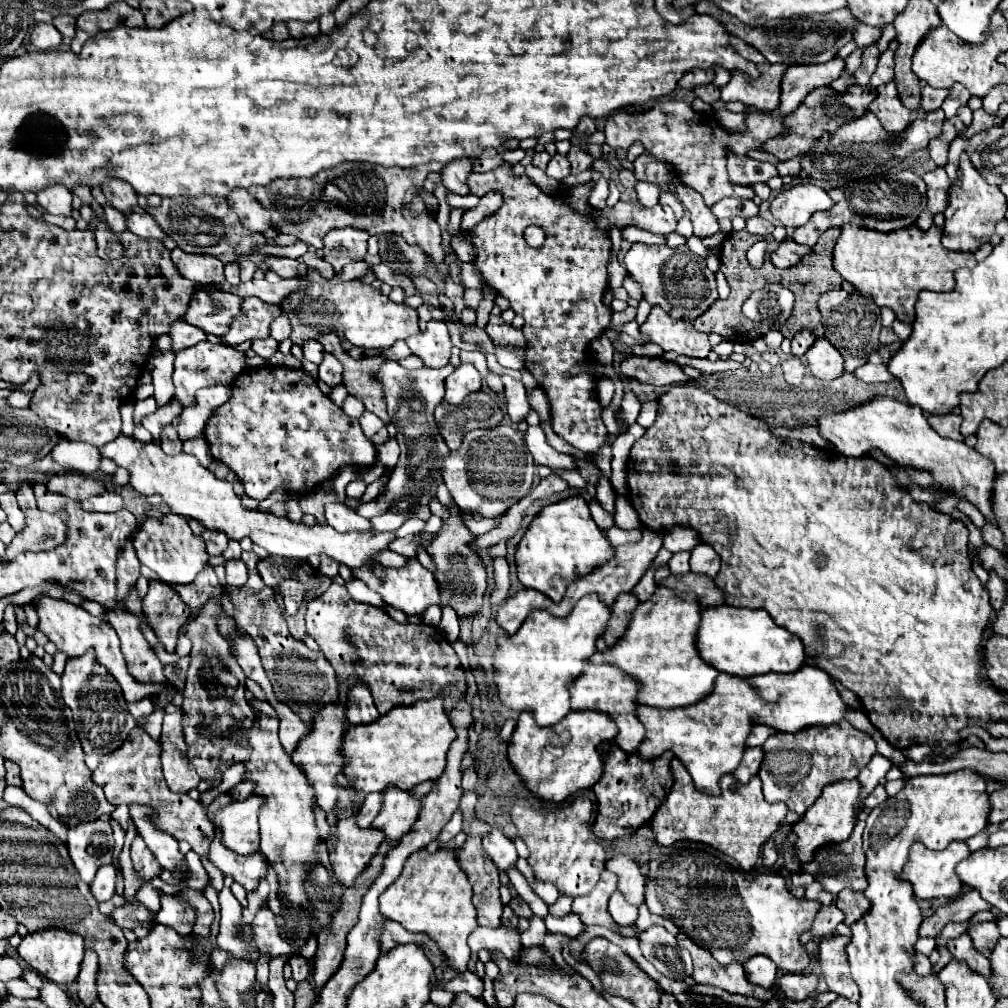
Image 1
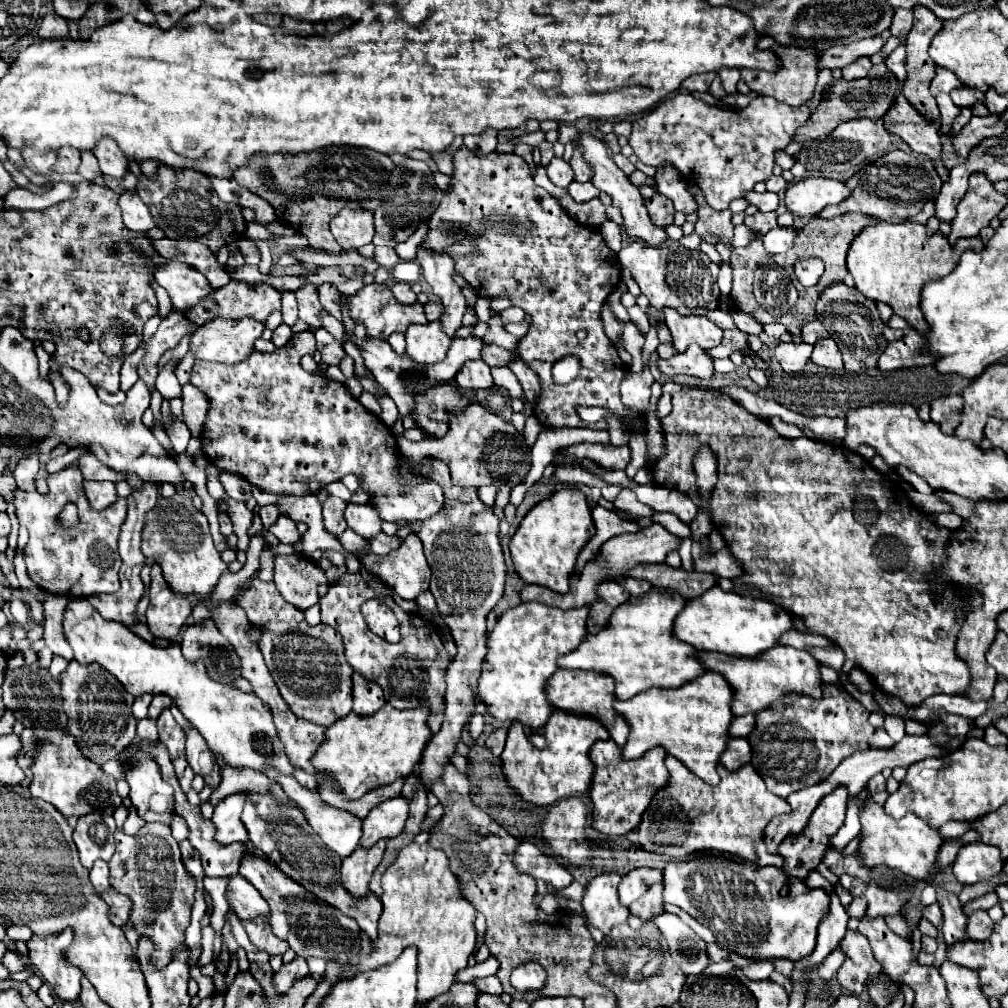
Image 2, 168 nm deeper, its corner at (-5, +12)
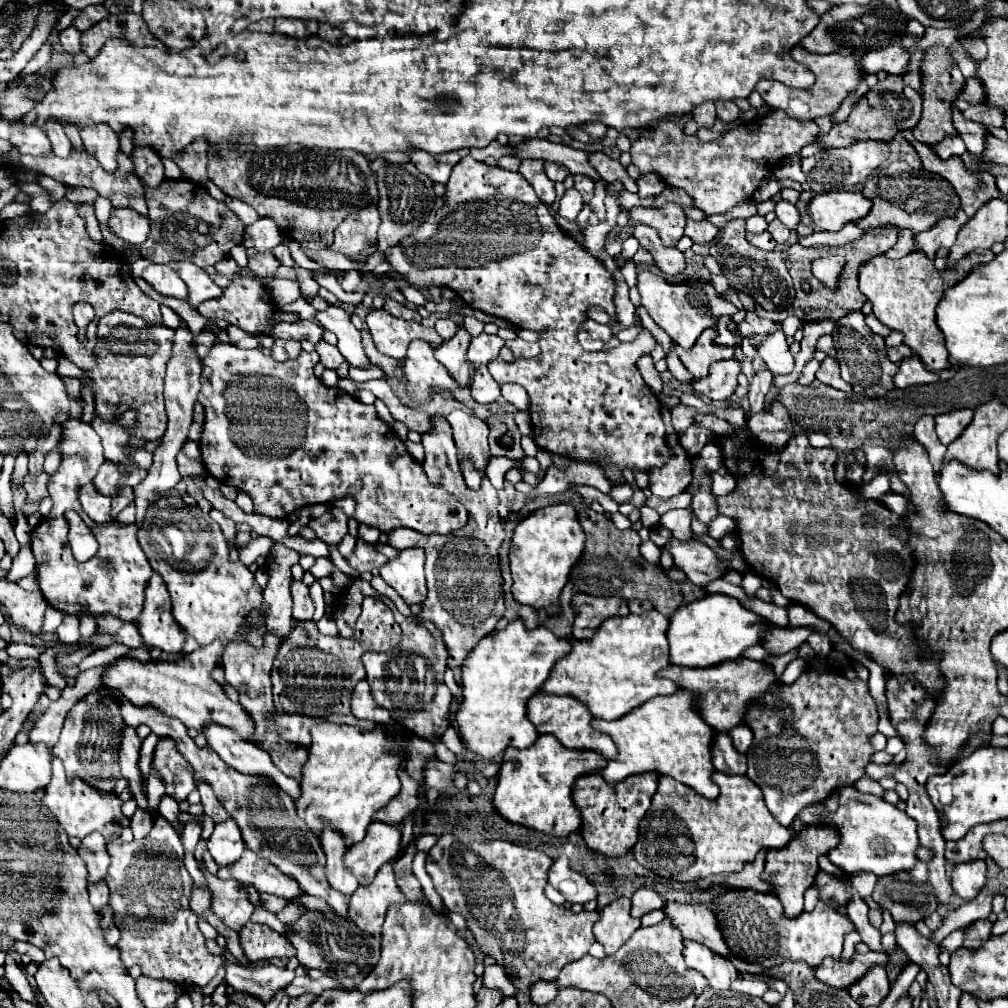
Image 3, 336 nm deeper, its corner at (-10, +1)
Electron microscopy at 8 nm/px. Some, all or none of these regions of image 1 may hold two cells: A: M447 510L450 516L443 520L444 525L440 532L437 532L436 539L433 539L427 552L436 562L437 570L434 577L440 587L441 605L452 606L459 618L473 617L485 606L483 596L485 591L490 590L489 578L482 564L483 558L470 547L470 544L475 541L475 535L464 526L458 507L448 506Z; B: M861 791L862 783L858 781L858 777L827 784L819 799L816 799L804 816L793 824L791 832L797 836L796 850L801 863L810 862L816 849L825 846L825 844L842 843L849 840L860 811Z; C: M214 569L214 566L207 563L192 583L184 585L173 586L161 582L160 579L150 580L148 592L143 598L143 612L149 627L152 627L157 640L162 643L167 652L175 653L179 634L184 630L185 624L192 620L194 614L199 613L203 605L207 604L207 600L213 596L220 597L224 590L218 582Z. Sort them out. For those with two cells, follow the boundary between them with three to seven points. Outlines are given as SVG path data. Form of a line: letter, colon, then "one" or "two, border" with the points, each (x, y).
A: one
B: one
C: two, border (174, 586), (175, 592), (193, 614)

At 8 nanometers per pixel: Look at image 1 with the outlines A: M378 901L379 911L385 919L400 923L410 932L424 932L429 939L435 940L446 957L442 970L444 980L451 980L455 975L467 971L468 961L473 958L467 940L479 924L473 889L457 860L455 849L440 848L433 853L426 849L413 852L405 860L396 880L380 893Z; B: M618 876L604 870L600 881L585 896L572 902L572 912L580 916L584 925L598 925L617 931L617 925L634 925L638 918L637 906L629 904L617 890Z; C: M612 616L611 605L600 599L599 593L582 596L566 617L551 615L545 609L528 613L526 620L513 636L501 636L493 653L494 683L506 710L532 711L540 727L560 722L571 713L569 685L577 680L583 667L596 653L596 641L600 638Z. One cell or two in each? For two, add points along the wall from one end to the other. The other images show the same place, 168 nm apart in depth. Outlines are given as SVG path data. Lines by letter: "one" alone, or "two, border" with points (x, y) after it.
A: one
B: two, border (616, 890), (608, 898), (607, 910), (617, 924)
C: one

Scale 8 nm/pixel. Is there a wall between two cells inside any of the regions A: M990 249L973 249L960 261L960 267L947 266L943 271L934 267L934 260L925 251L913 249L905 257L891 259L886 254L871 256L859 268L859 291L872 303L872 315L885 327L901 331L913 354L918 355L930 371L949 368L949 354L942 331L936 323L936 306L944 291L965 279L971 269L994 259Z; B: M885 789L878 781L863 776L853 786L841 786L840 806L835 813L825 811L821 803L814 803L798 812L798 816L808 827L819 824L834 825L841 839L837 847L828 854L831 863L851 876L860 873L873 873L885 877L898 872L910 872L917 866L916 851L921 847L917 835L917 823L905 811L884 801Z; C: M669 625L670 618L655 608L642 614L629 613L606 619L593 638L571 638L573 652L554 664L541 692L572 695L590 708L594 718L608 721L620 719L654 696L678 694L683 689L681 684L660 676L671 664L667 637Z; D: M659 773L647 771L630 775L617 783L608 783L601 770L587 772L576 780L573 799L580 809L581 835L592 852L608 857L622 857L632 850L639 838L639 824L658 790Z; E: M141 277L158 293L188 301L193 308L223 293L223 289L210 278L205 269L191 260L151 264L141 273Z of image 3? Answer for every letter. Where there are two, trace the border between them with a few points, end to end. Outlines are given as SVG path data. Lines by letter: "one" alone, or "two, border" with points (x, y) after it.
A: one
B: two, border (854, 785), (861, 791), (882, 796)
C: one
D: one
E: two, border (169, 264), (188, 288), (188, 300)

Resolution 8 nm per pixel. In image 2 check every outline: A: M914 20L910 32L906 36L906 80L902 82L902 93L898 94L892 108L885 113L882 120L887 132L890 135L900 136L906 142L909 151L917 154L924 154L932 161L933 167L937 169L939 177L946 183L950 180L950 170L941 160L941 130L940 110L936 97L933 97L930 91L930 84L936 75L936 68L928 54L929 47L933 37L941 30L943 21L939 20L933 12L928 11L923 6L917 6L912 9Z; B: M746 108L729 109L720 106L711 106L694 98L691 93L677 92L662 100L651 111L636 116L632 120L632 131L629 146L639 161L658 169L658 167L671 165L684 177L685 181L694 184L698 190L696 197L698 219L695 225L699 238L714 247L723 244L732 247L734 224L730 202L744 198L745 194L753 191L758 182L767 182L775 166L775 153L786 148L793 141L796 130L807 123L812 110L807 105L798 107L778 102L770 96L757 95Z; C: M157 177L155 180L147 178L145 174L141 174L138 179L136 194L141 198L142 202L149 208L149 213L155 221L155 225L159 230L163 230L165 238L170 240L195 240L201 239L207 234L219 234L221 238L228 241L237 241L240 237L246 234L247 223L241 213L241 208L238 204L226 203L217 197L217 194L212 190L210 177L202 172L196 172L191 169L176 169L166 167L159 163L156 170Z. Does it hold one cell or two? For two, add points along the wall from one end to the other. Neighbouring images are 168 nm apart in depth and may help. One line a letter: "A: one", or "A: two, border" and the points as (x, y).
A: two, border (902, 92), (902, 95), (924, 117), (930, 120), (939, 119)
B: two, border (698, 190), (711, 207), (718, 210), (728, 209)
C: one

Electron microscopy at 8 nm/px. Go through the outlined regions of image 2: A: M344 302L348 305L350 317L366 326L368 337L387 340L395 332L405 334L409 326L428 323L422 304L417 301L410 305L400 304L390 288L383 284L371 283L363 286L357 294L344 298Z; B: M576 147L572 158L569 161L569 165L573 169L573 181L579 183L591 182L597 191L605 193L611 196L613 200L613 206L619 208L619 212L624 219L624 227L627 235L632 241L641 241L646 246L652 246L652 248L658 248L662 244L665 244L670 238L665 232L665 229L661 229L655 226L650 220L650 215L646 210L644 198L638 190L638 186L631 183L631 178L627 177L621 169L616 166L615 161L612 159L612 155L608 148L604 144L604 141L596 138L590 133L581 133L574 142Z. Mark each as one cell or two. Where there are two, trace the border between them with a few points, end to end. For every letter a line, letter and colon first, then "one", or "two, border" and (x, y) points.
A: one
B: two, border (576, 147), (580, 149), (582, 157), (591, 171), (590, 180)

